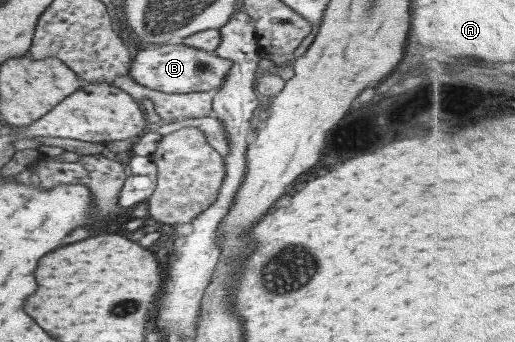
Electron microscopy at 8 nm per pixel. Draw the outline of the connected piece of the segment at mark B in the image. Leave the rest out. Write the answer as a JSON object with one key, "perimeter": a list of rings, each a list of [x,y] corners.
{"perimeter":[[[181,43],[164,44],[138,51],[130,61],[127,75],[140,86],[166,94],[213,92],[223,83],[230,65],[230,60],[216,56],[212,51],[204,52]]]}

